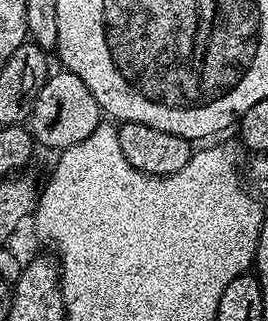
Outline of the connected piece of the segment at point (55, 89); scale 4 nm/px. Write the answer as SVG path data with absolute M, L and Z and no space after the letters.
M59 68L56 74L54 71L48 77L31 105L29 129L40 147L48 146L54 152L67 150L73 144L81 144L85 136L93 136L100 124L101 111L97 100L93 100L93 92L85 88L85 80L81 80L81 76L66 68Z

